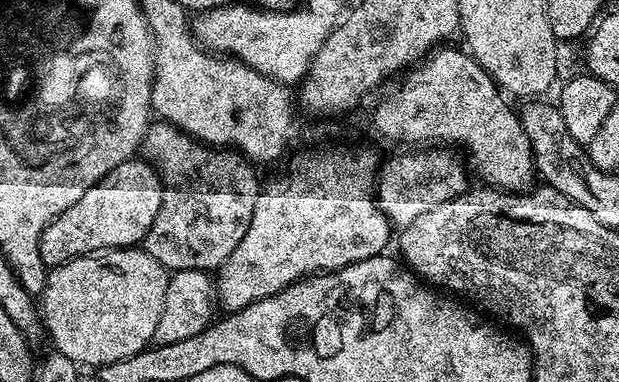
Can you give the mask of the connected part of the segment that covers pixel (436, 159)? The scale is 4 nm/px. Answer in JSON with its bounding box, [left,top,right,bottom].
[374,148,469,228]

